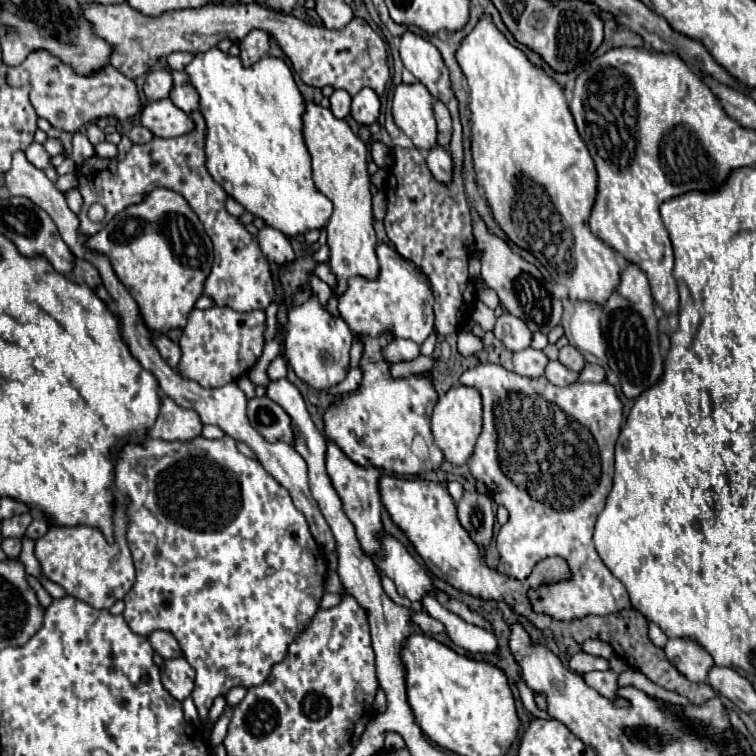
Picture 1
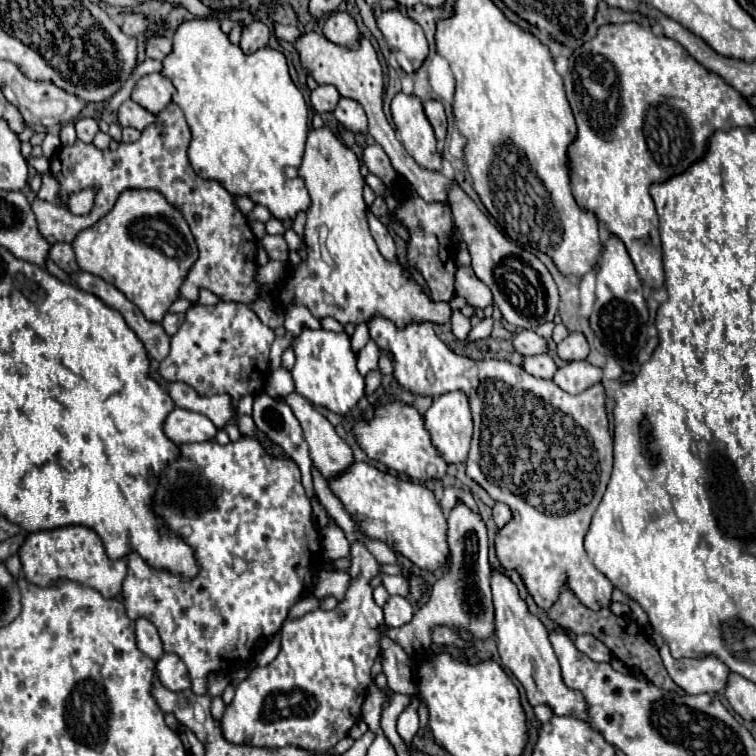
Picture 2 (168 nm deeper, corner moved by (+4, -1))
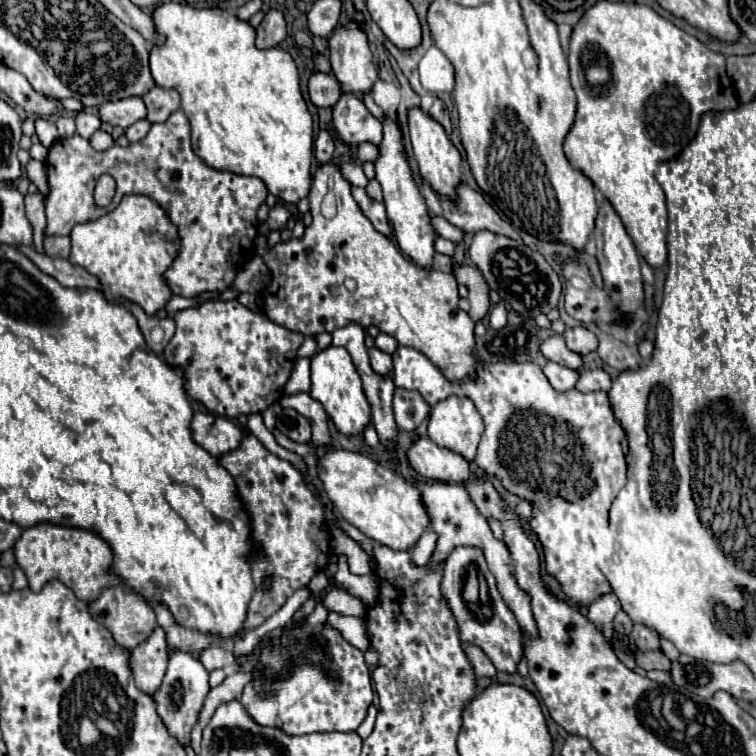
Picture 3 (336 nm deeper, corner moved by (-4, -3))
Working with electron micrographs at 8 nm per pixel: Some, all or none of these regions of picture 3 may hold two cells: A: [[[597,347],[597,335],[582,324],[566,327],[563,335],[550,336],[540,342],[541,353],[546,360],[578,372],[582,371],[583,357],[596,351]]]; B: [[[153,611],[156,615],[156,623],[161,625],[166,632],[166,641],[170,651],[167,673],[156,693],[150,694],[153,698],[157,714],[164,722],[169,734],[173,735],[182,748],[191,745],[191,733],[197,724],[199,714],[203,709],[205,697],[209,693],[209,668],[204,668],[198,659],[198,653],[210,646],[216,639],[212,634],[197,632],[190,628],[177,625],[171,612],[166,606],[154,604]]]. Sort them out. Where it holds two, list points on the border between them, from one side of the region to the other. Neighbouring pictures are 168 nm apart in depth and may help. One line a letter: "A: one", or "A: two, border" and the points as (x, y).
A: two, border (563, 335), (565, 344), (583, 356)
B: two, border (170, 651), (186, 651), (197, 658)

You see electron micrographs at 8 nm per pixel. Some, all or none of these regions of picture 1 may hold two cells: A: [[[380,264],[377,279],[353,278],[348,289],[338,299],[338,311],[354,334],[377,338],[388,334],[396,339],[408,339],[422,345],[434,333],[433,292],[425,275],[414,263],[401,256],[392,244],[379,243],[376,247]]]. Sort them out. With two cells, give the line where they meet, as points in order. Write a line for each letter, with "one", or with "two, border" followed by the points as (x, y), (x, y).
A: one

